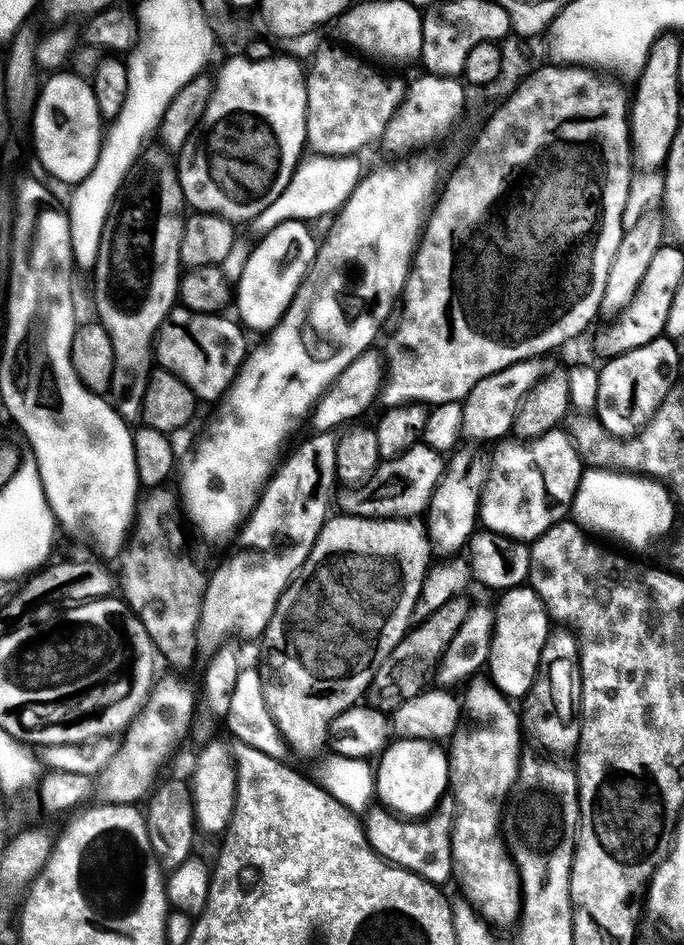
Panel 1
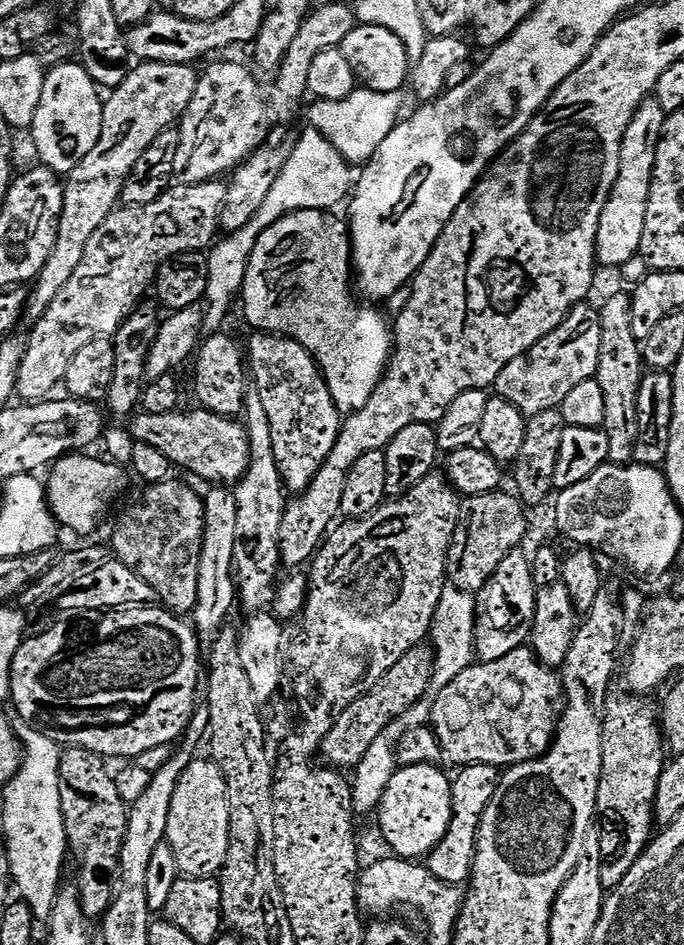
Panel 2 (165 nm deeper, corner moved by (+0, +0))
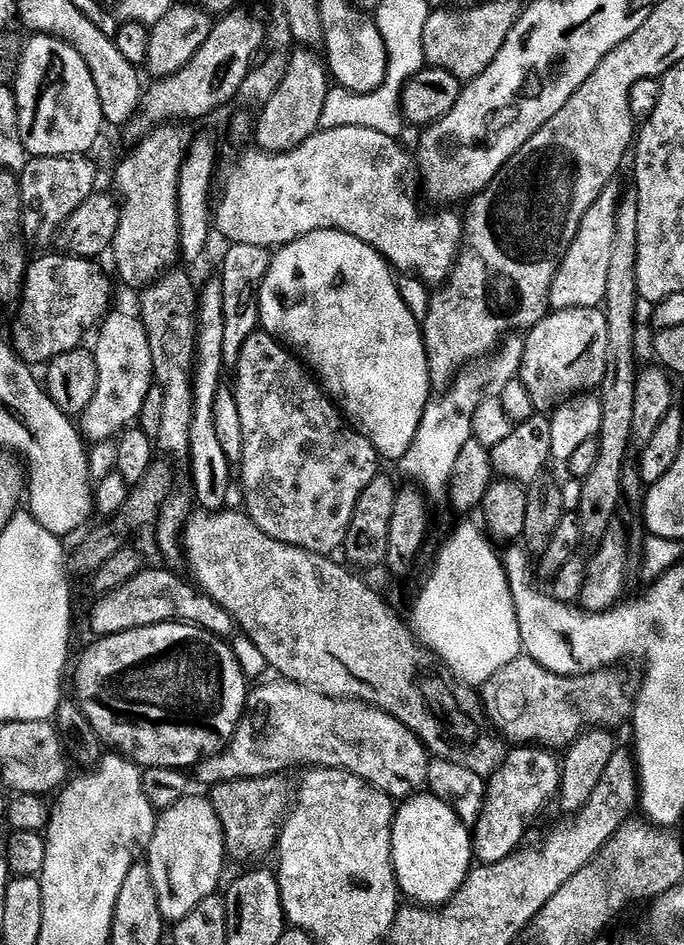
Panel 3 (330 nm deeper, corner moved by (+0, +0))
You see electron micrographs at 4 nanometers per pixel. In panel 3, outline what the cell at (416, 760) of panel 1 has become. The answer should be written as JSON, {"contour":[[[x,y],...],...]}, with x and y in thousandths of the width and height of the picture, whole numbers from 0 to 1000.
{"contour":[[[610,840],[579,856],[573,910],[583,943],[604,956],[642,961],[665,948],[692,917],[693,885],[659,852],[630,840]]]}

